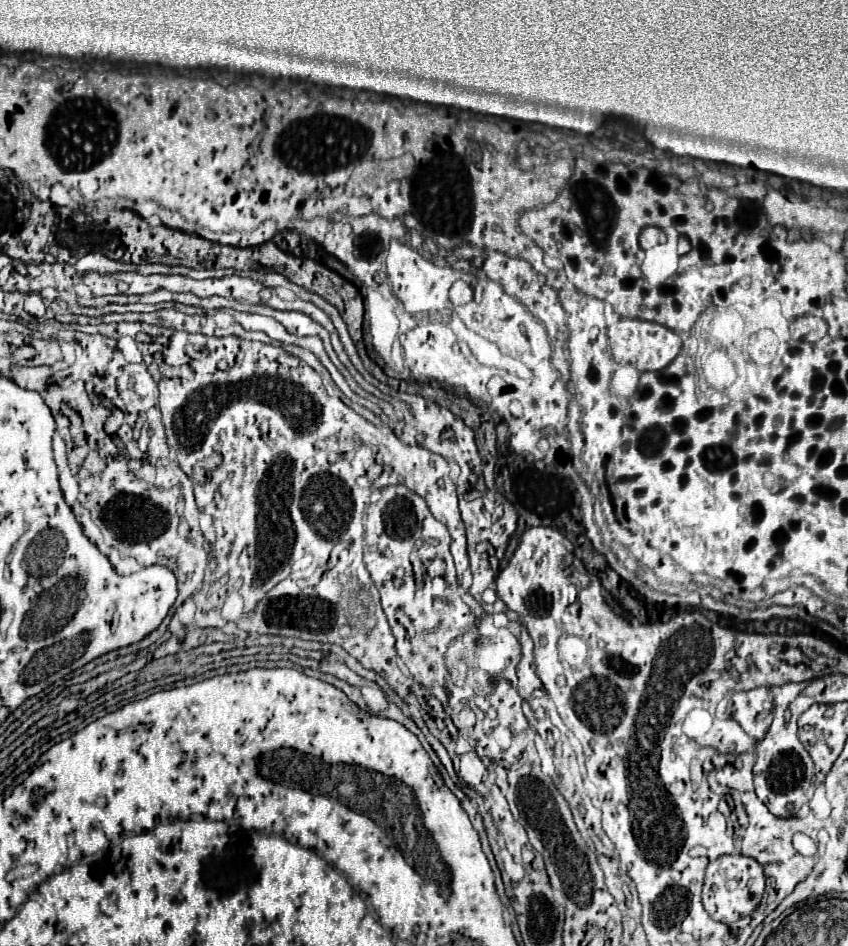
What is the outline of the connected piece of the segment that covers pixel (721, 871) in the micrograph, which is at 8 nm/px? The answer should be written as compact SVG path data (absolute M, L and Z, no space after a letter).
M725 855L717 861L709 863L705 885L703 885L703 907L705 911L719 923L733 923L739 917L749 915L761 901L765 889L765 875L761 865L749 857L737 857L737 855Z

